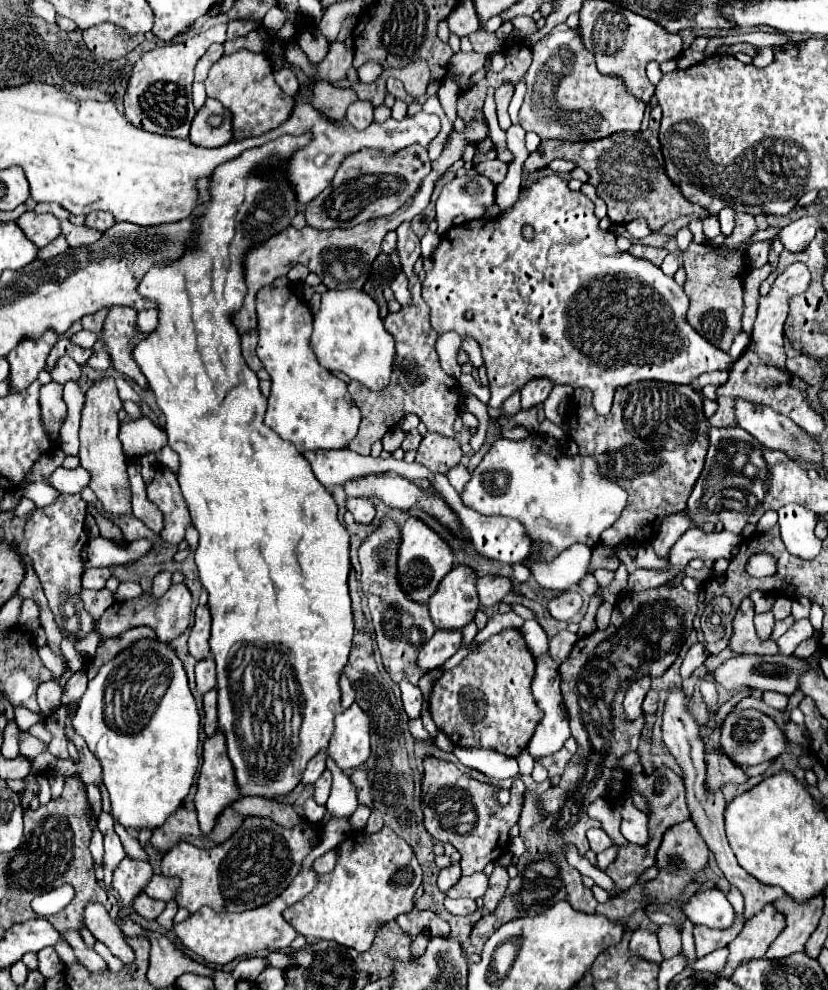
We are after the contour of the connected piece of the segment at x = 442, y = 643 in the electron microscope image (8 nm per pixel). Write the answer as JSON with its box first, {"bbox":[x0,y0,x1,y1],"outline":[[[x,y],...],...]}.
{"bbox":[418,629,462,671],"outline":[[[438,629],[436,635],[422,647],[420,655],[418,655],[418,665],[424,671],[432,671],[432,669],[440,669],[440,665],[450,659],[462,645],[462,631],[444,631]]]}

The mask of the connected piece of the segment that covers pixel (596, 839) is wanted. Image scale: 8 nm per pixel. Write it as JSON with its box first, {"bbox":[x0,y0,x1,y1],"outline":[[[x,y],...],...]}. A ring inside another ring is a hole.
{"bbox":[586,828,612,853],"outline":[[[602,828],[590,829],[587,831],[586,836],[590,845],[590,849],[595,853],[604,851],[612,845],[611,838]]]}

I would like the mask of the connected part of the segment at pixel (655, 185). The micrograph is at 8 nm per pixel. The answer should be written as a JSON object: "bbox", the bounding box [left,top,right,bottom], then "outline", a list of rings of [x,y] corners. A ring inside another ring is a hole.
{"bbox":[524,105,710,231],"outline":[[[658,105],[652,107],[652,111],[656,113],[650,115],[650,127],[646,131],[638,131],[638,133],[620,131],[610,137],[596,139],[596,141],[584,141],[584,143],[558,141],[558,139],[542,141],[538,149],[530,153],[524,167],[528,171],[536,167],[548,167],[548,163],[554,159],[566,159],[566,161],[576,163],[578,167],[584,167],[584,171],[590,177],[590,185],[596,187],[598,197],[608,205],[608,219],[616,225],[630,223],[642,217],[646,219],[652,231],[658,231],[668,221],[674,221],[682,215],[694,213],[700,219],[708,217],[710,213],[704,207],[690,203],[682,195],[678,185],[664,171],[664,155],[662,155],[660,141],[658,141],[658,127],[660,127],[662,111]]]}

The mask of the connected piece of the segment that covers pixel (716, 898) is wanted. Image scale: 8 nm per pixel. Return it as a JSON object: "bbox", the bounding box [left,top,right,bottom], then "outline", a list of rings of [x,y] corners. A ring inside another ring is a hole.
{"bbox":[682,889,736,929],"outline":[[[706,889],[696,893],[682,909],[694,925],[700,923],[714,929],[728,929],[736,919],[732,903],[720,889]]]}

